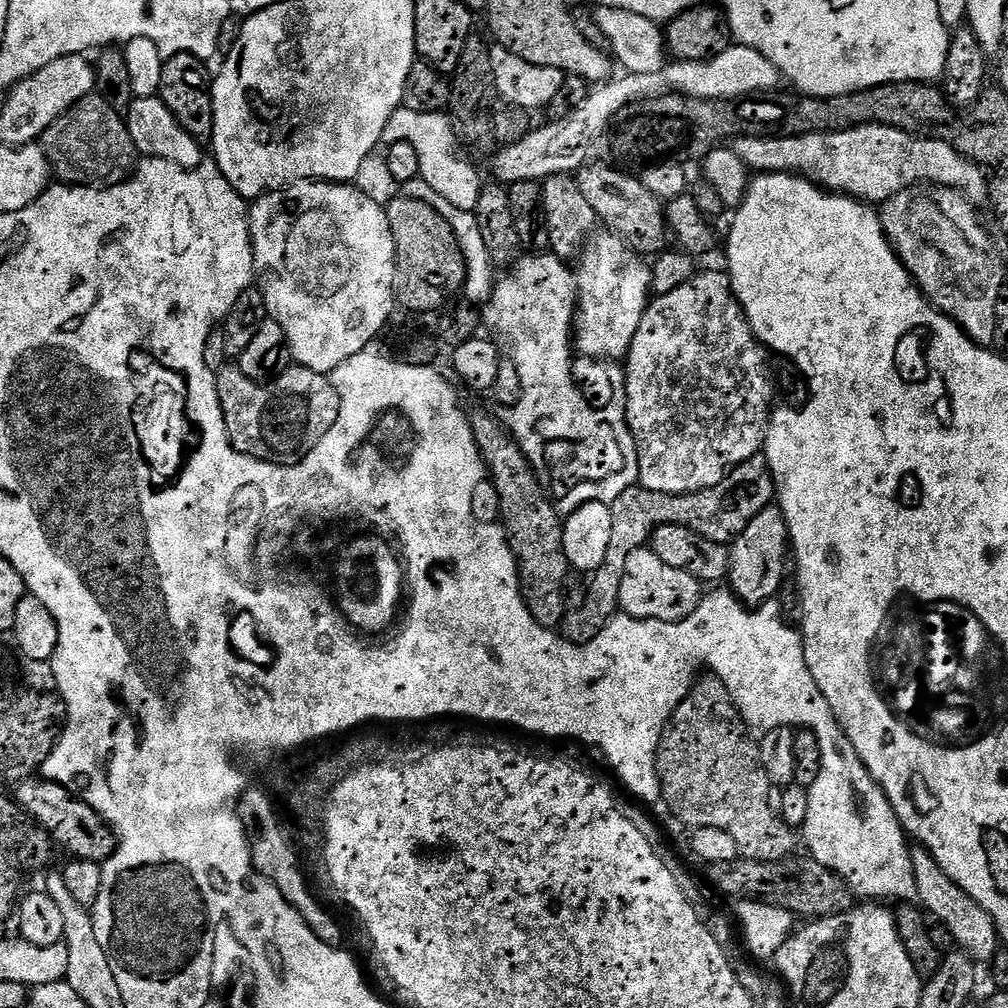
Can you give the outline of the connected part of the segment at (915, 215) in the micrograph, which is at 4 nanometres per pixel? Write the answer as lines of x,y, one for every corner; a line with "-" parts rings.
922,184
894,194
879,205
878,211
886,238
921,294
939,312
955,320
975,344
995,345
1004,260
991,234
976,217
972,201
953,188

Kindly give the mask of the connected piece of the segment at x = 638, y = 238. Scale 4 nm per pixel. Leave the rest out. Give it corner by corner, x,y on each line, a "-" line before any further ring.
589,162
580,169
575,177
578,186
582,190
582,195
586,198
586,202
590,202
590,210
594,210
597,221
607,231
617,235
633,252
645,257
652,258
657,254
665,251
664,236
666,237
666,208
659,198
654,194
650,194
650,190
646,190
643,179
627,176
619,167
611,168
608,164
595,164

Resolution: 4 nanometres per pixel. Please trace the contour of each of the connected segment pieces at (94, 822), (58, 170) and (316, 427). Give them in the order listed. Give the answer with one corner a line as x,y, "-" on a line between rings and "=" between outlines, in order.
20,782
15,785
17,800
15,803
27,812
41,828
48,831
48,837
52,839
57,849
65,848
70,854
69,857
89,860
98,865
103,865
104,861
111,858
118,843
116,834
85,800
72,795
72,791
63,788
60,784
32,783
36,782
=
98,94
82,98
82,102
70,106
70,110
62,114
62,118
55,120
44,132
42,147
48,156
55,179
73,186
114,188
135,173
138,163
138,153
134,146
134,138
130,138
127,119
121,113
116,112
114,106
106,102
106,98
=
225,366
216,373
216,389
220,399
220,409
225,415
229,442
243,455
250,455
264,464
291,465
306,458
316,445
326,437
326,430
338,422
340,399
331,379
325,373
309,368
289,366
281,376
274,380
261,382
246,378
238,366

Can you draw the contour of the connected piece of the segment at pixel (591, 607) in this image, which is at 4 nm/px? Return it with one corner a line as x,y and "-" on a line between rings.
760,454
732,469
722,482
718,482
718,486
710,486
701,492
662,494
631,486
624,493
618,494
617,500
610,505
612,521
606,559
587,581
588,600
582,602
579,610
565,615
558,629
559,635
572,644
585,644
598,638
598,634
610,623
612,617
617,615
626,558
634,550
645,547
658,526
677,524
702,534
702,538
710,538
728,546
746,530
756,514
773,503
775,495
776,484
772,480
772,473
768,471
768,461

